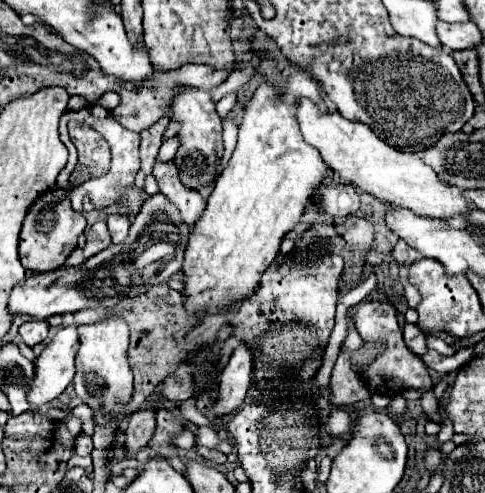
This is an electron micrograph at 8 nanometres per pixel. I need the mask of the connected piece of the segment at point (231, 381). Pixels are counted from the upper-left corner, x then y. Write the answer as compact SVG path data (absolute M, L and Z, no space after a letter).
M239 344L229 364L221 372L219 396L213 404L213 418L233 416L233 412L237 412L245 404L247 390L251 384L251 372L253 372L251 352L247 346Z

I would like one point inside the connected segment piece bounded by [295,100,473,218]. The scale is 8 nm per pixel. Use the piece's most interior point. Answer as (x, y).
(349, 148)

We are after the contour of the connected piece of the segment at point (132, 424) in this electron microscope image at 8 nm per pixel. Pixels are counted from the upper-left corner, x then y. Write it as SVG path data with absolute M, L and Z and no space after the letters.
M139 410L131 414L127 430L125 430L125 450L127 454L137 454L139 448L147 446L155 432L155 412L153 410Z

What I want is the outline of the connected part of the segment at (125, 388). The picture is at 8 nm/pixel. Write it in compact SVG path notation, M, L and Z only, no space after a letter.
M111 316L97 324L81 324L79 326L79 352L75 358L75 392L91 410L107 410L121 412L133 392L133 374L127 364L127 346L129 346L129 330L127 322L119 320L119 316Z

